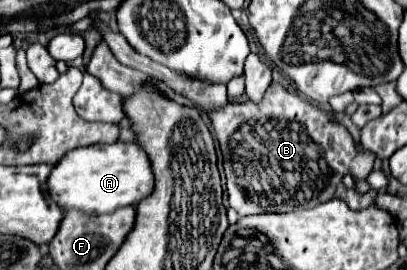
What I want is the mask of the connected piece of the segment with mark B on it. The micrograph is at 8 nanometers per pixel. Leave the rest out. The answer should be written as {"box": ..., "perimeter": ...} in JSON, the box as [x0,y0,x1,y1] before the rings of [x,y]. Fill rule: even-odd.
{"box":[209,82,375,216],"perimeter":[[[273,82],[261,102],[251,102],[249,98],[241,102],[229,102],[221,110],[211,112],[209,118],[217,130],[217,140],[223,154],[229,206],[235,208],[239,216],[265,212],[293,212],[297,208],[313,208],[331,198],[345,200],[353,210],[363,210],[375,204],[375,190],[359,194],[355,190],[345,188],[345,184],[341,182],[343,174],[353,174],[355,178],[365,180],[373,170],[375,154],[367,150],[357,150],[353,136],[343,124],[333,122],[327,112],[315,108],[303,96],[285,90],[281,84]]]}

